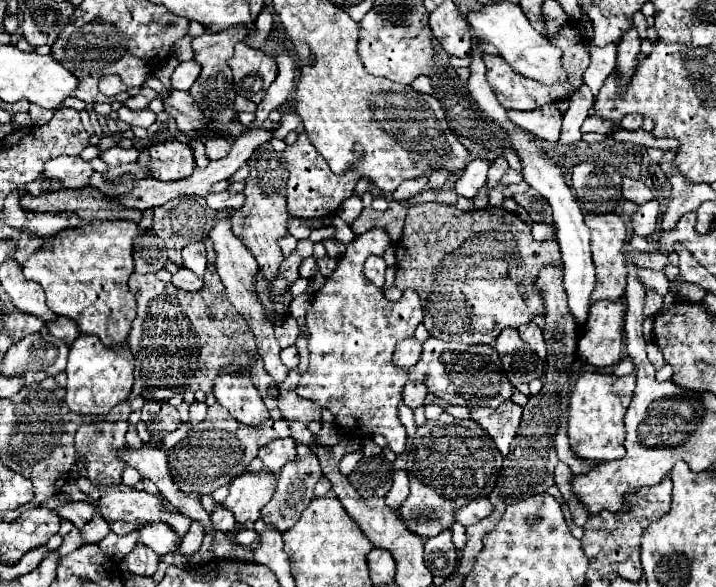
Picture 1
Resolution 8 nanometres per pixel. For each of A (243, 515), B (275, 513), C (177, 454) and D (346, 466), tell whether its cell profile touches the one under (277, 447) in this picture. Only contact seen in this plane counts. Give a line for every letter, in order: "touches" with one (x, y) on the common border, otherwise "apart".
A: touches (270, 471)
B: touches (290, 461)
C: touches (270, 442)
D: apart

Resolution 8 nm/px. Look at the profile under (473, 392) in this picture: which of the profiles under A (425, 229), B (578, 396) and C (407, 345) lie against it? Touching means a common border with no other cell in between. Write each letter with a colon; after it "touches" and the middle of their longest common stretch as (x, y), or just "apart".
A: touches (461, 342)
B: apart
C: touches (419, 357)

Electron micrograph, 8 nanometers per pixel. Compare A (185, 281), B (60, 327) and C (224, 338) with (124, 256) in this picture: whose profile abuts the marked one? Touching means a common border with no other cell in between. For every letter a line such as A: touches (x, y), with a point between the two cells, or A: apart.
A: apart
B: touches (72, 320)
C: touches (135, 304)

